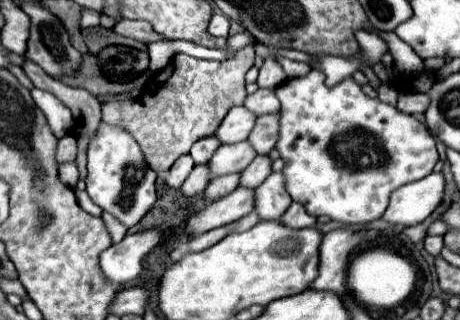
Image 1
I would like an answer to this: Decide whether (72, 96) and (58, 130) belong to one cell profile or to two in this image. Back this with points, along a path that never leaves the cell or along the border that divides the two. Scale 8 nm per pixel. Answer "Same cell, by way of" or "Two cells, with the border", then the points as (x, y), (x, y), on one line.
Two cells, with the border (30, 90), (38, 88), (49, 91), (68, 107), (73, 117), (70, 133)

